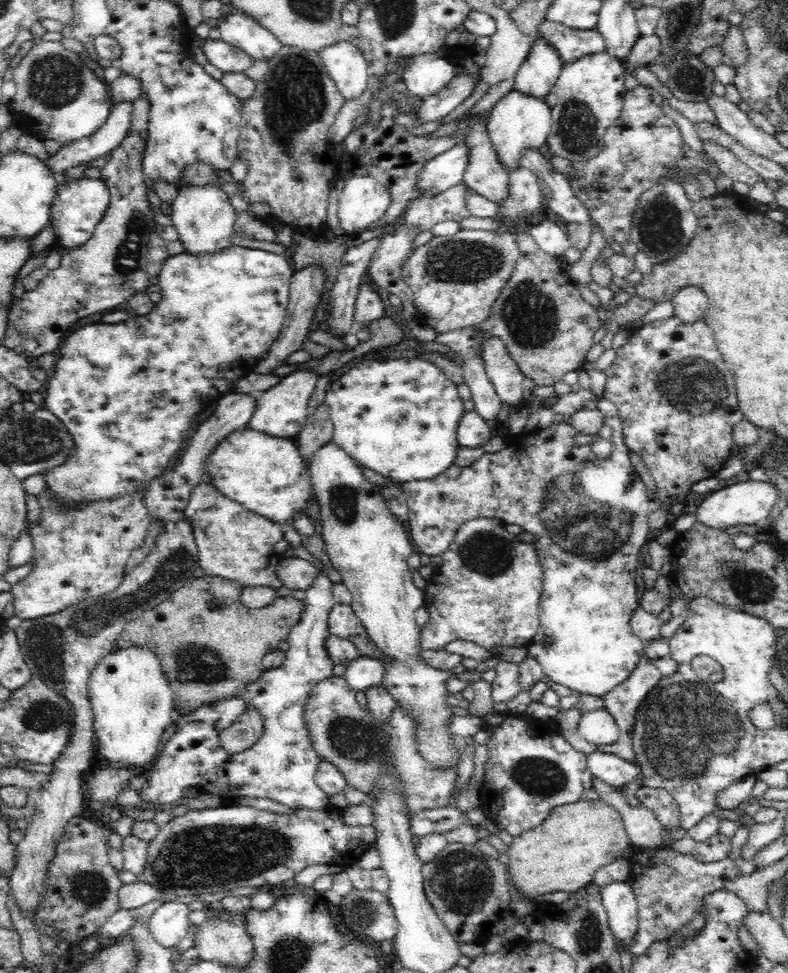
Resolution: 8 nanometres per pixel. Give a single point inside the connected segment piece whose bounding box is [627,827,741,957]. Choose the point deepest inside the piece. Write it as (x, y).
(669, 886)

